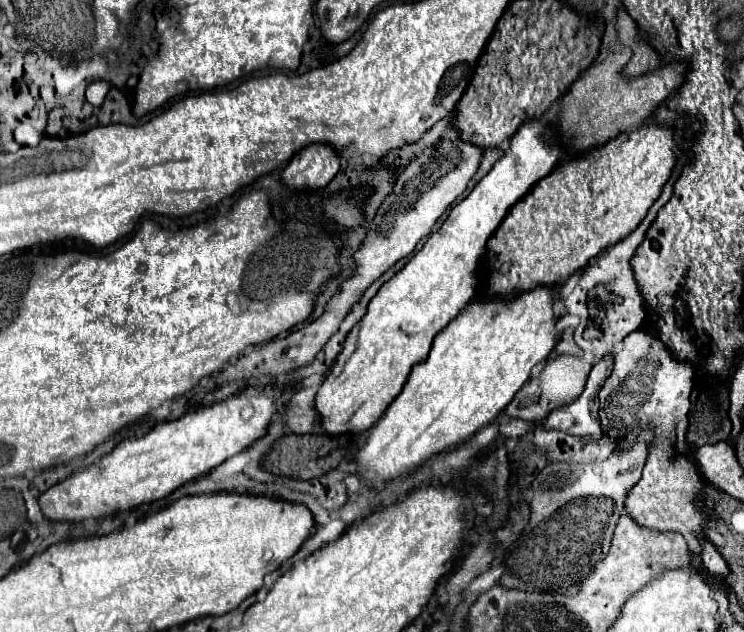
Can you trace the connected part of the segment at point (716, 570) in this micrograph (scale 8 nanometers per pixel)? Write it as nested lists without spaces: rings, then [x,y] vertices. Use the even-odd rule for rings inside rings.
[[[704,540],[704,550],[702,550],[702,562],[704,562],[704,566],[708,568],[708,572],[710,574],[718,574],[720,578],[726,578],[728,576],[728,564],[726,564],[726,560],[716,552],[716,548],[708,542],[708,540]]]

